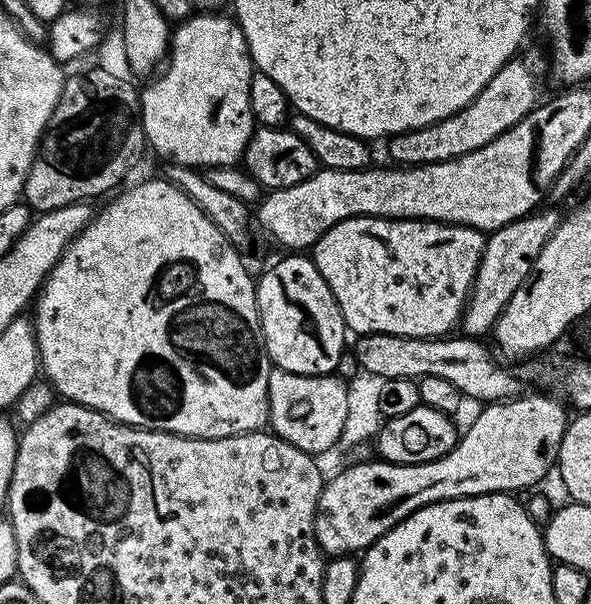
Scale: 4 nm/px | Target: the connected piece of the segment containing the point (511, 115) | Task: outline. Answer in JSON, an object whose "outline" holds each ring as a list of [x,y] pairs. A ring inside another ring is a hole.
{"outline":[[[539,50],[530,53],[522,52],[513,57],[496,73],[479,91],[479,95],[463,111],[443,119],[439,123],[431,123],[427,127],[419,127],[415,131],[397,133],[388,138],[390,162],[401,167],[430,165],[447,159],[455,159],[459,155],[467,155],[471,151],[479,151],[479,147],[487,147],[491,139],[499,139],[515,123],[519,123],[533,109],[536,109],[541,97],[541,80],[547,77],[547,57]]]}

